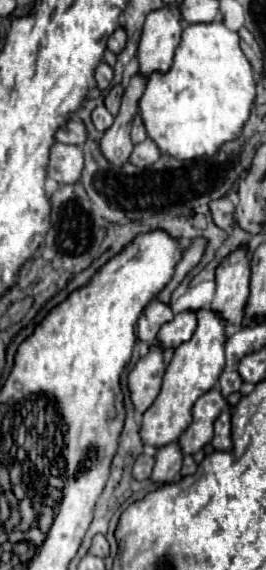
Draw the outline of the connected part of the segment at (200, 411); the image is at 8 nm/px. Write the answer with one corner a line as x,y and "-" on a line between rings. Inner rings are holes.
211,388
205,392
193,406
193,422
185,428
185,432
179,436
179,446
183,456
199,452
205,444
213,438
213,422
219,416
219,412
225,408
225,398
221,396
219,388

